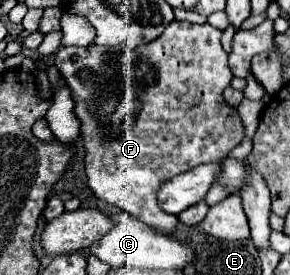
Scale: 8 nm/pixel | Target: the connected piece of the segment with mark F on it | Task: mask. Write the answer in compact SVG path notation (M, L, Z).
M171 21L159 39L133 51L89 45L61 47L55 55L55 67L67 79L75 99L75 113L81 121L81 139L87 151L87 185L95 197L159 231L173 231L177 225L177 217L157 205L159 185L197 165L221 161L243 139L243 123L237 109L223 101L223 89L229 87L233 75L219 37L221 31L209 23L193 25L189 21Z

